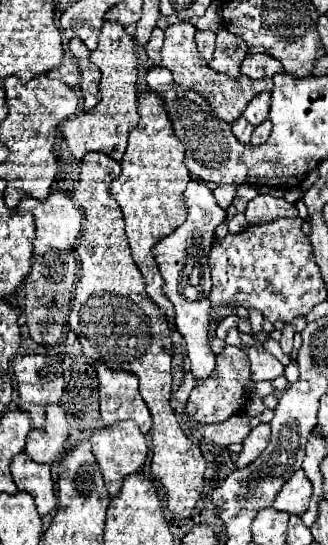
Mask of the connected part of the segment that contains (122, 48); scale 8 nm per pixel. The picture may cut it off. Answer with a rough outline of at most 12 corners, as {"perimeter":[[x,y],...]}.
{"perimeter":[[104,22],[102,102],[62,124],[70,152],[122,160],[138,124],[136,38]]}

